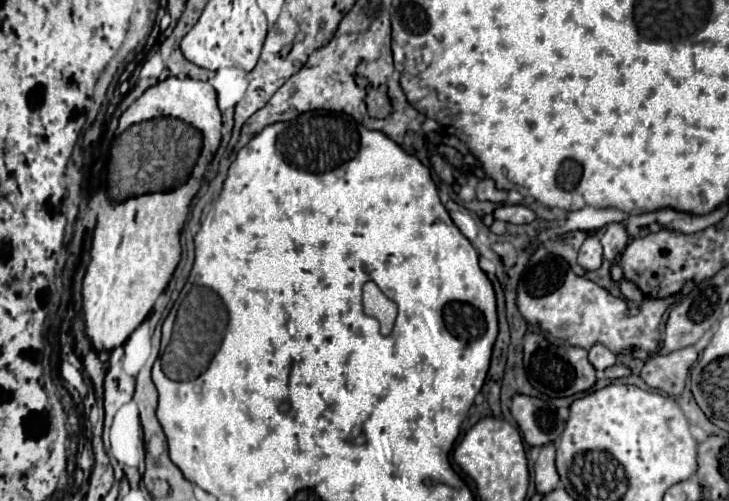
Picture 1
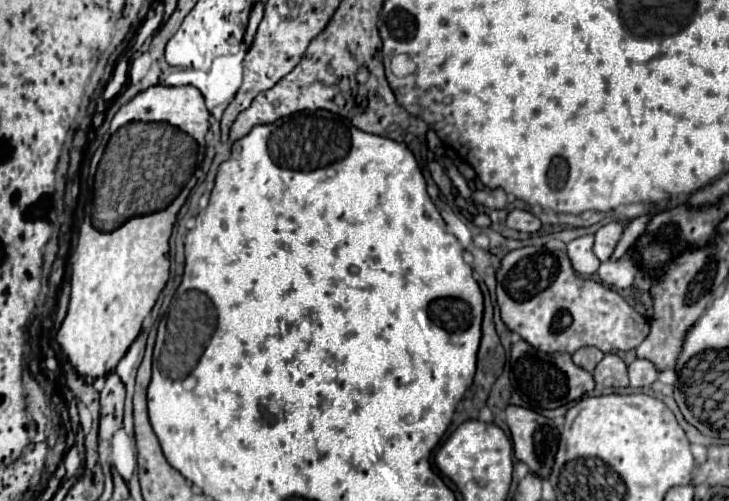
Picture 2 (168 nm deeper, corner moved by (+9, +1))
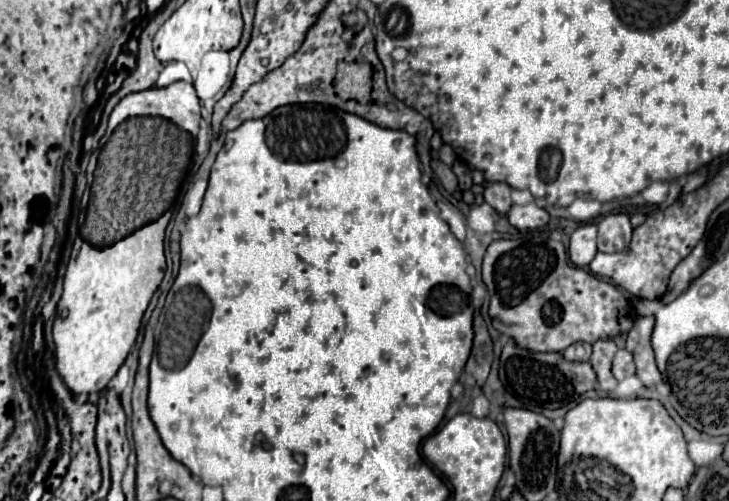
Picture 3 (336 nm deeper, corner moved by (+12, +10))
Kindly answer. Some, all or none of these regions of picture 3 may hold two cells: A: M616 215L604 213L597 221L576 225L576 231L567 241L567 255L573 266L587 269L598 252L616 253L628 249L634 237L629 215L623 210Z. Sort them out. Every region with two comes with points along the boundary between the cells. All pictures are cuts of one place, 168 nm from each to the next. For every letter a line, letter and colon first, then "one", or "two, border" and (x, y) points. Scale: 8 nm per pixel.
A: two, border (596, 221), (596, 249), (598, 251)

